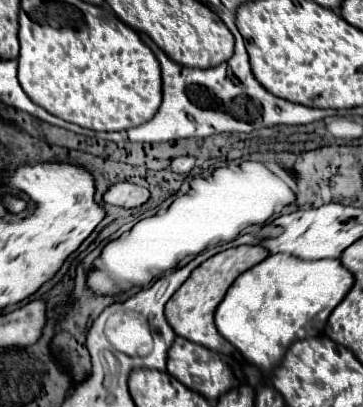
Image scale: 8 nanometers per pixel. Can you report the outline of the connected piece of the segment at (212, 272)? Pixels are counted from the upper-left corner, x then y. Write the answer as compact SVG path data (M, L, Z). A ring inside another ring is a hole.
M239 245L239 247L231 247L225 249L213 257L209 257L205 263L201 263L191 275L189 279L175 291L175 295L169 299L169 303L165 305L165 317L169 321L169 325L173 327L175 335L181 335L193 343L205 345L207 349L213 349L217 353L223 355L233 355L235 347L231 343L227 343L213 321L213 313L217 309L217 305L221 303L221 299L225 297L229 285L241 275L245 273L249 267L261 263L265 257L269 255L269 251L261 245Z

